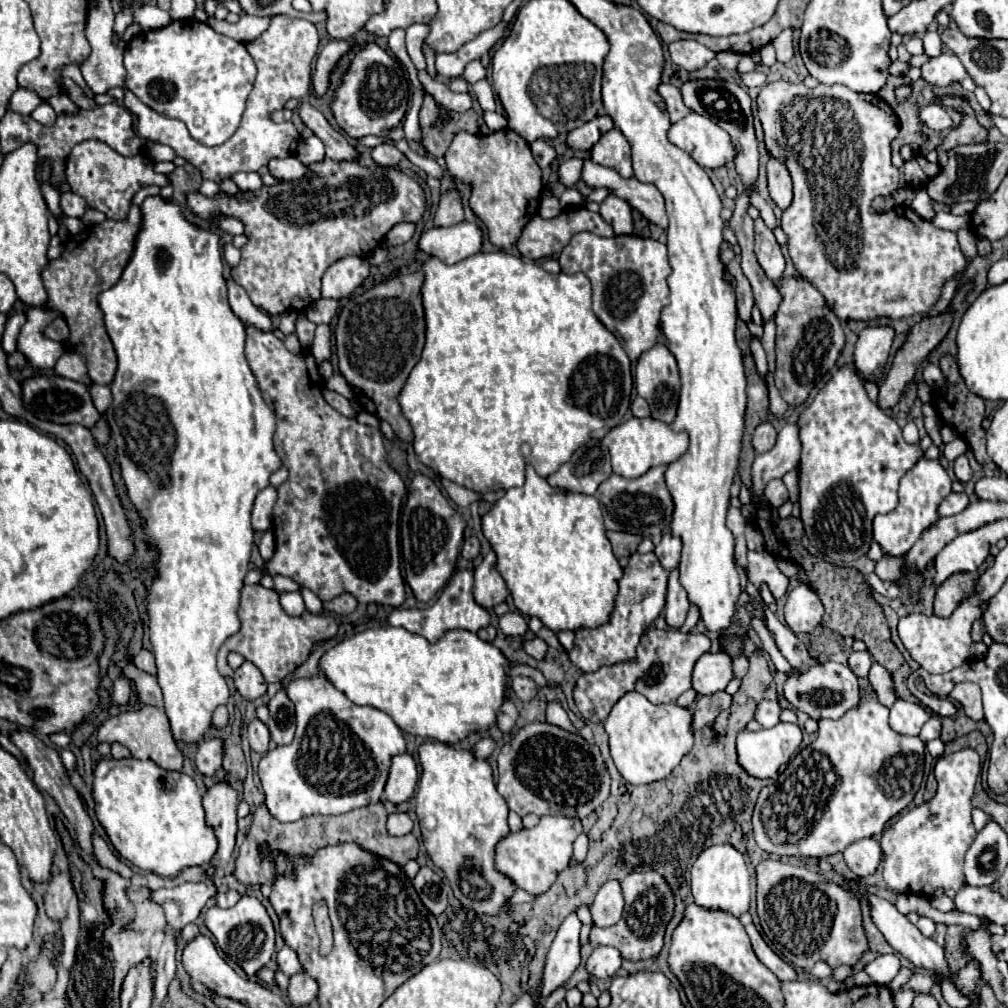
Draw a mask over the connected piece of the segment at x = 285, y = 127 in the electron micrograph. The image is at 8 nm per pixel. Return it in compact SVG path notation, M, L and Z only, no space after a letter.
M273 16L269 28L253 42L247 42L245 48L257 64L255 86L247 98L247 108L243 112L241 124L237 132L219 146L207 148L191 138L187 126L181 120L171 120L163 114L157 114L149 106L145 106L133 92L125 90L125 108L137 116L137 132L141 138L149 142L161 142L175 150L177 156L185 158L193 164L205 180L221 182L223 178L231 178L235 172L257 172L261 166L267 166L271 158L287 158L293 156L299 132L291 122L275 124L269 116L275 110L281 110L289 98L303 98L309 92L311 84L311 60L317 54L319 36L315 26L309 20L291 18L291 16Z

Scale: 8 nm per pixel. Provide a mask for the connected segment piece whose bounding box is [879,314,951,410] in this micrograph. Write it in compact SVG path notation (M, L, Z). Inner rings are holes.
M941 314L941 316L935 316L935 318L923 318L919 324L915 324L915 326L911 328L911 332L907 334L905 344L903 344L903 346L899 348L899 352L895 354L893 366L891 366L891 370L889 370L889 374L887 374L887 378L885 378L885 382L879 386L879 408L887 410L887 408L893 408L893 406L899 402L899 398L901 398L901 394L905 392L907 384L913 380L919 362L945 338L949 326L951 326L951 316L949 316L949 314Z

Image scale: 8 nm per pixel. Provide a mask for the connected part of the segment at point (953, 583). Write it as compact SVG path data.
M980 567L976 572L957 572L949 576L935 594L935 614L937 616L951 616L953 610L959 606L963 598L967 598L973 592L973 584L984 572Z

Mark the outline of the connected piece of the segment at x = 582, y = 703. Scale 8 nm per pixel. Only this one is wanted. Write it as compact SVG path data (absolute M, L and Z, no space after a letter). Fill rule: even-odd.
M651 628L641 636L637 646L637 658L633 662L623 662L615 666L603 666L597 672L583 674L575 688L573 700L579 712L589 722L605 722L613 704L627 692L635 690L643 694L651 704L675 702L683 692L691 688L691 672L701 654L709 652L711 642L705 634L683 634L681 630L657 630Z

